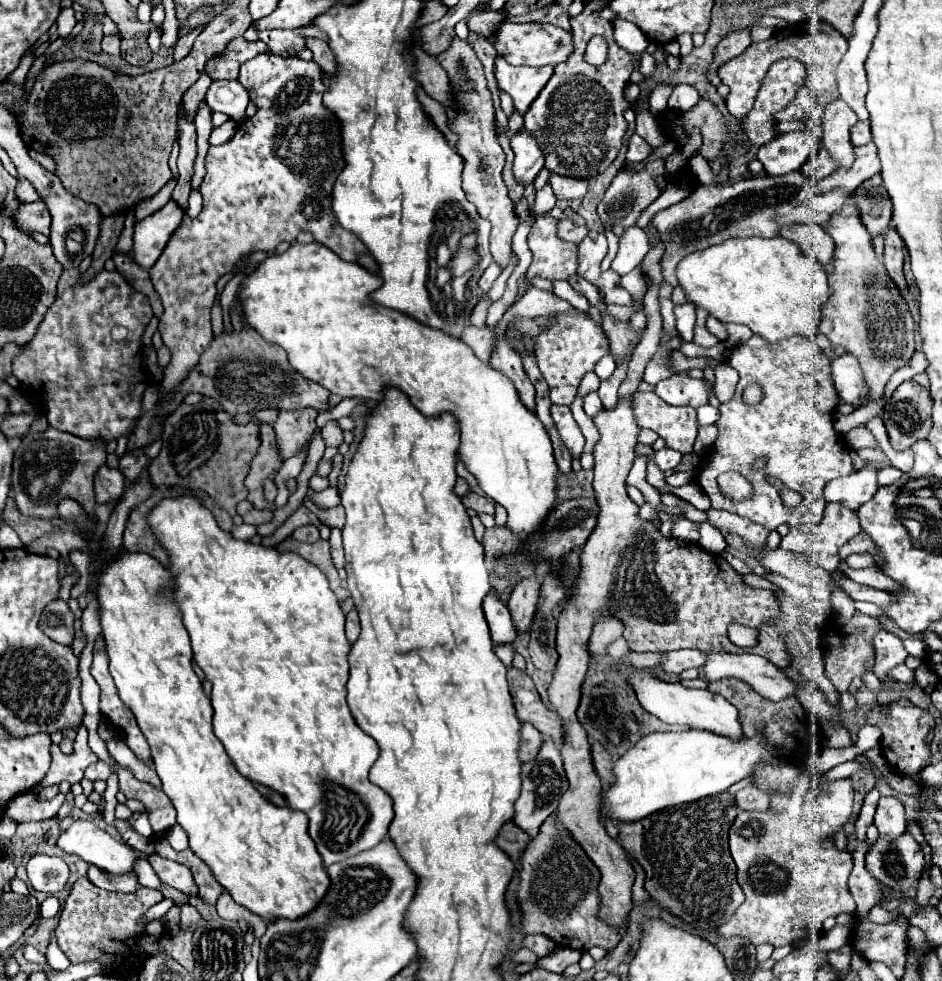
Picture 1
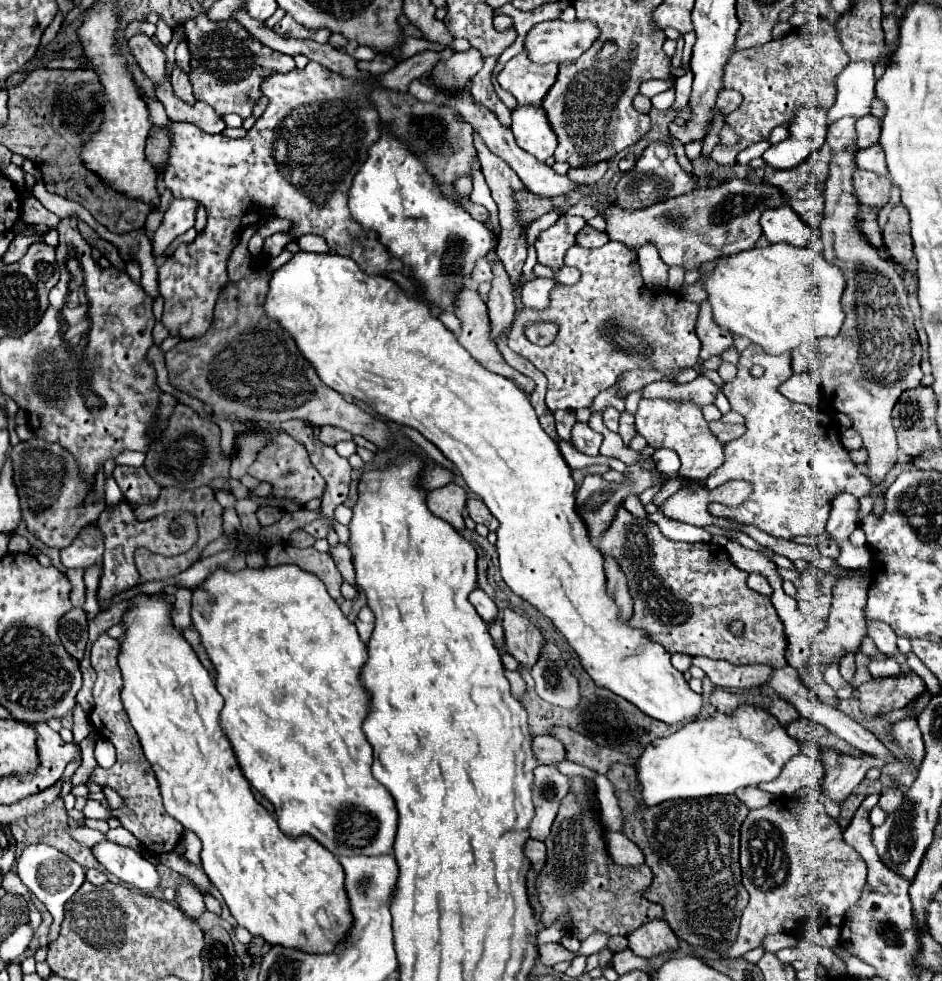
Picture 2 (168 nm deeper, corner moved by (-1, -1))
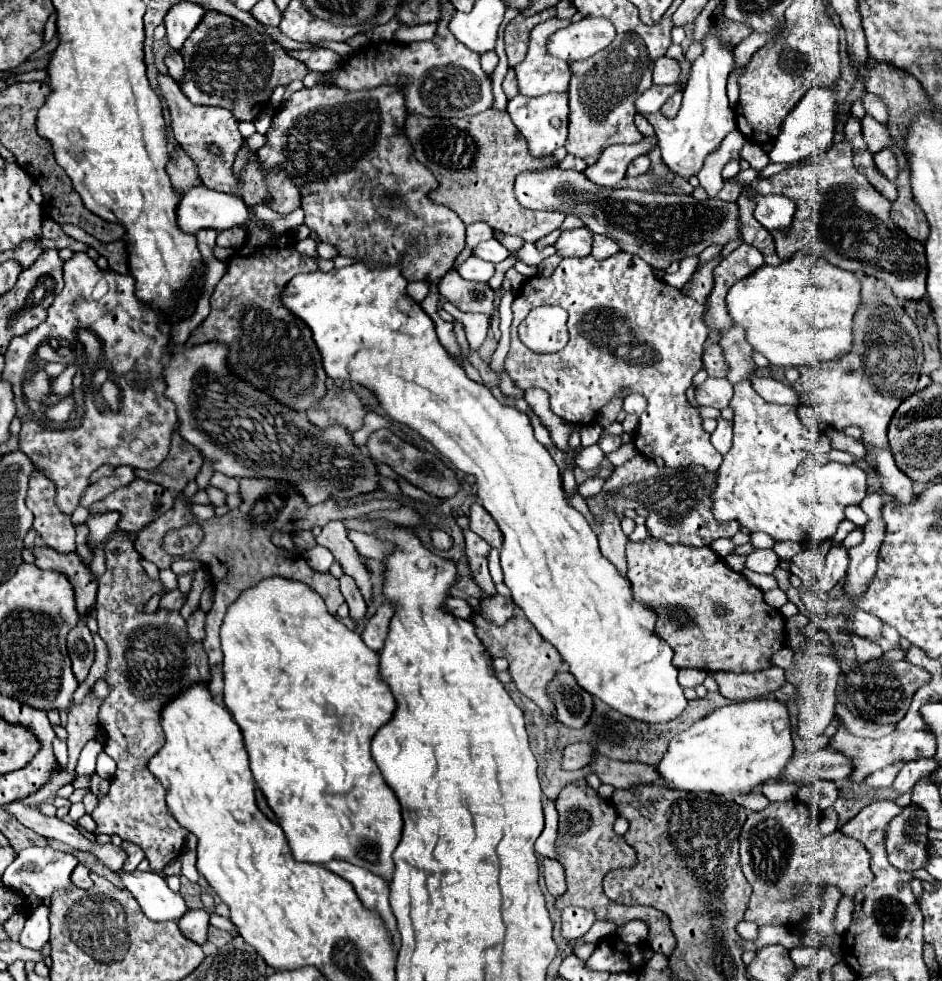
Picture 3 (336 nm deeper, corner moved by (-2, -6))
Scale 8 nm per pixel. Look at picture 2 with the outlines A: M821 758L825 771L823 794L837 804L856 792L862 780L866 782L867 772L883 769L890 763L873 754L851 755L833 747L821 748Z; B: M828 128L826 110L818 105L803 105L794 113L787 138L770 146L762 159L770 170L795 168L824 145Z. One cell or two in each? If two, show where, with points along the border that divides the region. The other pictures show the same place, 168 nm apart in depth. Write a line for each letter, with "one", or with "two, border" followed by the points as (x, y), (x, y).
A: one
B: one

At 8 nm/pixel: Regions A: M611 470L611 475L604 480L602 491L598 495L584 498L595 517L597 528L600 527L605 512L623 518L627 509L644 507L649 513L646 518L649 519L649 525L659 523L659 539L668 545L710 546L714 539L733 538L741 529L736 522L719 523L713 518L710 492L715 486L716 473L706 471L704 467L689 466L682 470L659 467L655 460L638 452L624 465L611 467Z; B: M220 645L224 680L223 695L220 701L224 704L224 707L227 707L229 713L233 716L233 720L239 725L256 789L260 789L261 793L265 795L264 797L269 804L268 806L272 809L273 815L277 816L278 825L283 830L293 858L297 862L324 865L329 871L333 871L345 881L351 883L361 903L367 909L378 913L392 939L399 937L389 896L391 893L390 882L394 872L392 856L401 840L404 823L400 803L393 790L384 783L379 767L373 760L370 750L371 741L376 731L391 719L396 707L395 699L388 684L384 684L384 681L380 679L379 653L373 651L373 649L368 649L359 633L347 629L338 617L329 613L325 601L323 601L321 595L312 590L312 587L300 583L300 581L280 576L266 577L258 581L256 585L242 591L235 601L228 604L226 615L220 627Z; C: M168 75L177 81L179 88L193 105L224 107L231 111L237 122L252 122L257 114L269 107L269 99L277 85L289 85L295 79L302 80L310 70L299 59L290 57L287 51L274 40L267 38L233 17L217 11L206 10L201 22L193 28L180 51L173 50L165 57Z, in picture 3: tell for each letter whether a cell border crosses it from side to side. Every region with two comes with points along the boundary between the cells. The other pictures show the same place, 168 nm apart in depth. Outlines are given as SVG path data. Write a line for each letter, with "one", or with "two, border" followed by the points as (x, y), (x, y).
A: one
B: two, border (323, 864), (329, 860), (340, 858), (359, 866), (364, 866), (380, 874), (389, 882)
C: two, border (180, 51), (184, 69), (183, 77), (179, 83)

